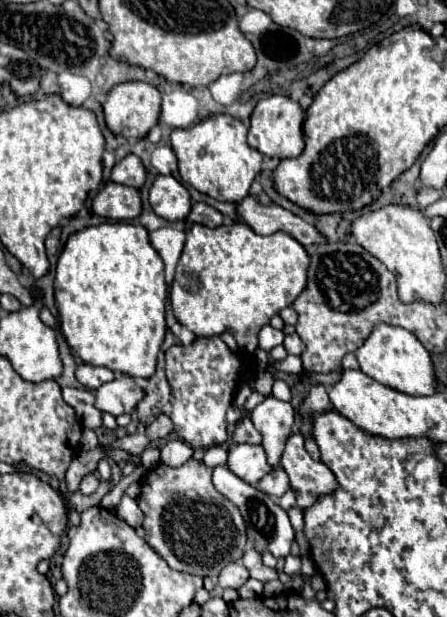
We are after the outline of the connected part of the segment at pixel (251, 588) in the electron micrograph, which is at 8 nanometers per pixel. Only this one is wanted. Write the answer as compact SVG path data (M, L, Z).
M247 579L241 587L239 587L239 591L237 591L241 597L259 597L261 593L263 593L263 583L261 581L257 581L257 579Z

